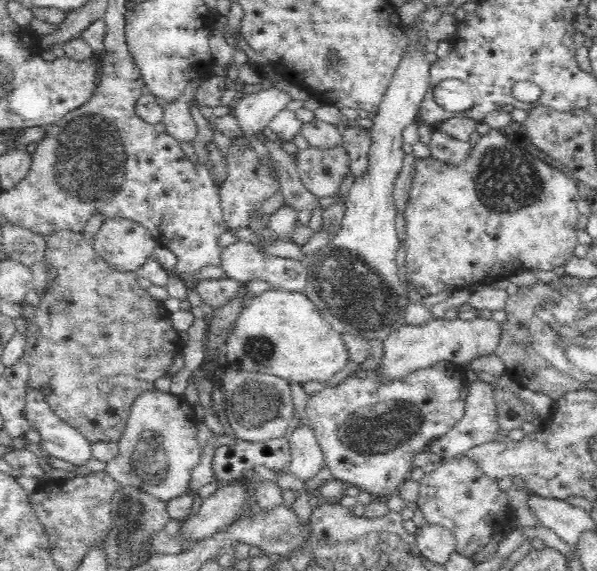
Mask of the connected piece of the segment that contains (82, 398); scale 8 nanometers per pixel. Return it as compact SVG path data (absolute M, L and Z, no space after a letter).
M61 230L46 237L46 251L44 257L44 265L47 268L56 270L52 273L52 277L48 278L48 283L44 285L44 293L40 295L40 302L33 306L34 313L28 317L24 315L24 311L20 308L28 307L25 298L22 298L17 304L19 317L16 322L20 325L25 341L25 348L20 356L19 362L27 365L26 385L28 388L37 389L42 392L42 399L52 408L52 411L60 417L60 419L75 429L82 437L85 437L89 443L108 443L108 441L119 441L124 433L127 419L135 399L142 393L148 390L156 390L156 381L164 375L170 375L172 370L170 367L174 359L174 355L182 350L183 340L178 331L175 329L171 321L171 310L164 307L163 301L158 301L156 296L147 289L147 291L138 284L139 275L134 271L124 271L117 269L112 263L103 259L100 255L95 253L93 245L88 242L83 236L82 232L70 232Z

